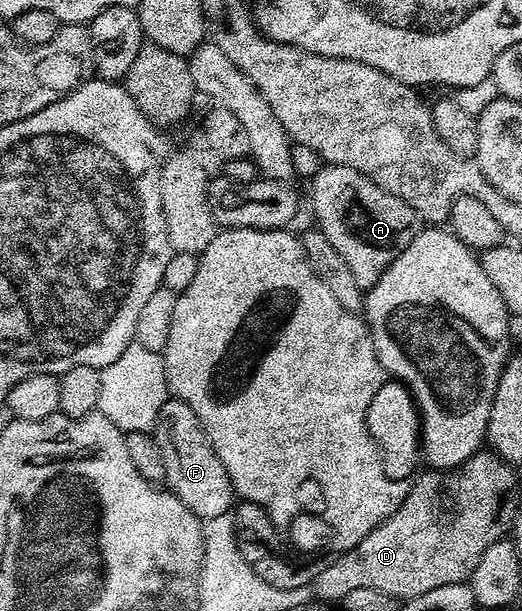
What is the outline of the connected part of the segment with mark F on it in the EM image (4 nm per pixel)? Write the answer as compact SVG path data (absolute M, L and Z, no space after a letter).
M175 397L168 398L162 409L158 409L154 438L164 466L163 482L167 490L176 495L178 501L186 505L186 509L190 509L190 513L203 521L233 510L234 492L226 467L222 465L222 461L218 461L218 453L214 453L190 405Z

